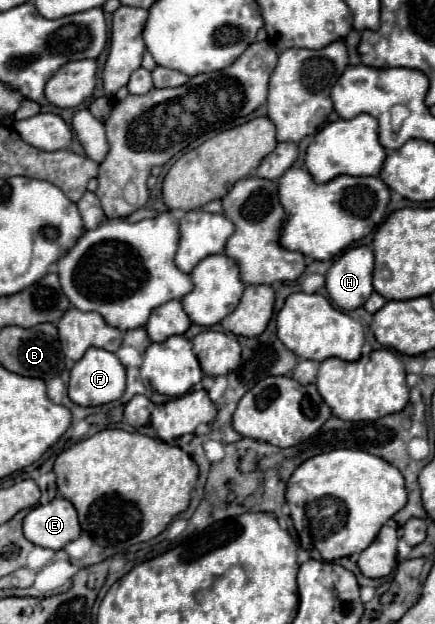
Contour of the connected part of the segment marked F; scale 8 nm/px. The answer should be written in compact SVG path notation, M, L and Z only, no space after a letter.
M91 347L71 369L69 379L69 399L81 407L91 405L105 405L115 399L119 399L125 393L125 367L115 357L115 353L109 353L105 349Z

